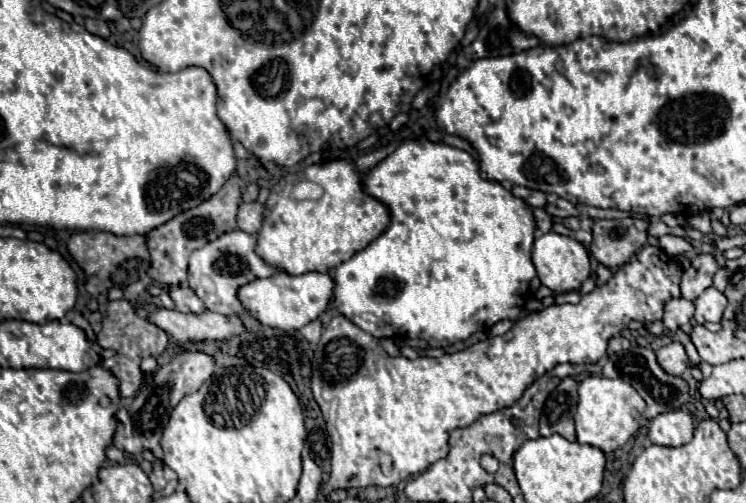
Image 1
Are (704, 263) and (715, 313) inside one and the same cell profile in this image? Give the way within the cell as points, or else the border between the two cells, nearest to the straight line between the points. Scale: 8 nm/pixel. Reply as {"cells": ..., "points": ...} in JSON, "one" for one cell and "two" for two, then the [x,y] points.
{"cells":"two","points":[[695,302],[703,294],[703,291],[705,291],[705,289],[708,289],[709,287],[713,286]]}

